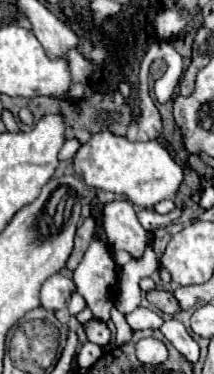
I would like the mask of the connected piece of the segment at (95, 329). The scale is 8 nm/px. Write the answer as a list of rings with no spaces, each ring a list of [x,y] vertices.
[[[88,320],[84,324],[84,332],[86,332],[86,338],[98,346],[106,346],[110,340],[112,340],[112,334],[108,330],[108,326],[100,320]]]

